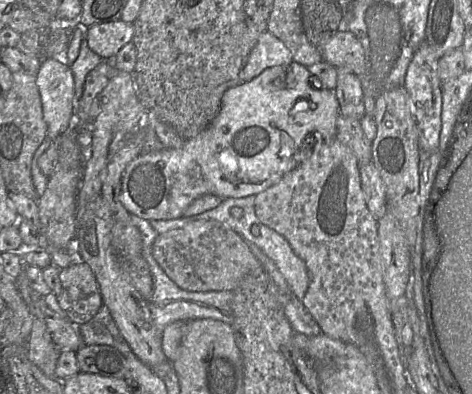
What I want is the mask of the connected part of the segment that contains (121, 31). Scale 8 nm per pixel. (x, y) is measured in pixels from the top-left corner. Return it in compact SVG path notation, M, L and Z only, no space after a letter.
M119 19L87 27L84 39L93 52L112 62L123 46L133 42L134 32L133 23Z

